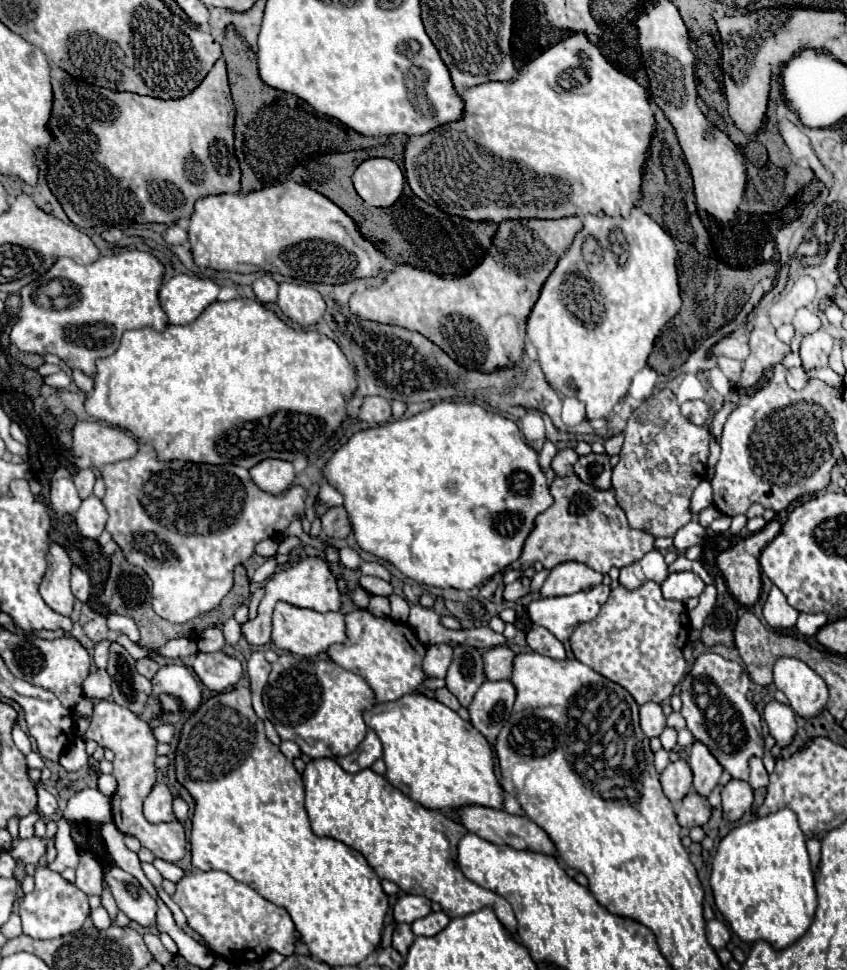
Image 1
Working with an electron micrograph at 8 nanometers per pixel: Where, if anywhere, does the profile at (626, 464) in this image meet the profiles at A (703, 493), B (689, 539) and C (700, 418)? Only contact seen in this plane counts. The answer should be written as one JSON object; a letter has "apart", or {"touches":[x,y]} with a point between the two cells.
{"A":{"touches":[691,497]},"B":{"touches":[682,526]},"C":{"touches":[691,421]}}

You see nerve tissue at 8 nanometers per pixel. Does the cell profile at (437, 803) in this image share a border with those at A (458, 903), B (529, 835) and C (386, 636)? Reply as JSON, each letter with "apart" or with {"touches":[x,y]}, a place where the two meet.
{"A":{"touches":[418,801]},"B":{"touches":[477,805]},"C":{"touches":[399,697]}}

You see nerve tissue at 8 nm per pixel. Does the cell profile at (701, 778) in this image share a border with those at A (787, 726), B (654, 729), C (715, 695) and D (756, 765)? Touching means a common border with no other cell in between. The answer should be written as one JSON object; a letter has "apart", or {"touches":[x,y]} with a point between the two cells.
{"A":"apart","B":"apart","C":{"touches":[711,753]},"D":"apart"}

